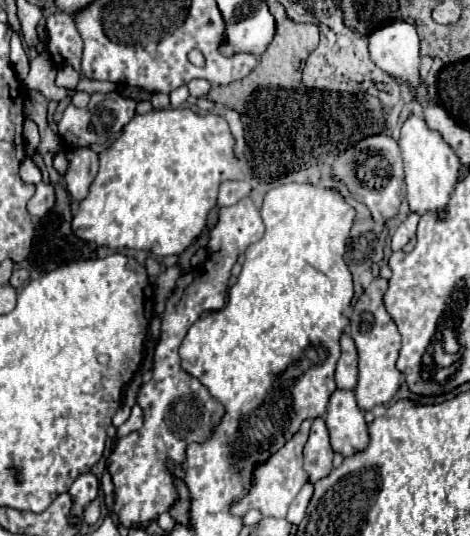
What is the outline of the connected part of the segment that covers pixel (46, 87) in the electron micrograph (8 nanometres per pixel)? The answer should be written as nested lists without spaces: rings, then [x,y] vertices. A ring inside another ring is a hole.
[[[41,53],[37,55],[33,61],[31,61],[31,71],[29,75],[23,79],[23,85],[27,89],[37,89],[41,91],[47,99],[63,99],[67,95],[71,95],[73,91],[69,89],[63,89],[63,87],[57,87],[55,85],[55,77],[57,77],[57,69],[51,65],[51,59],[47,57],[47,53]]]

